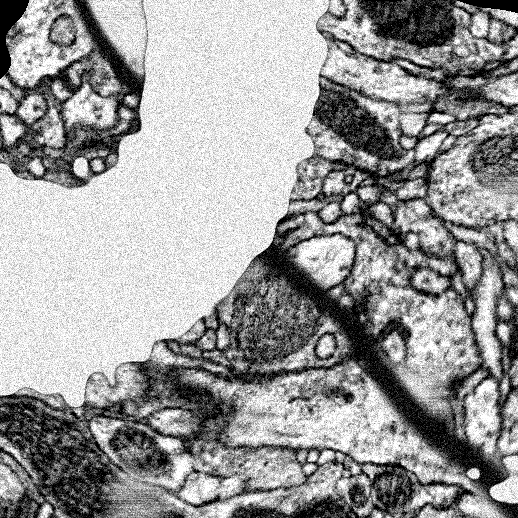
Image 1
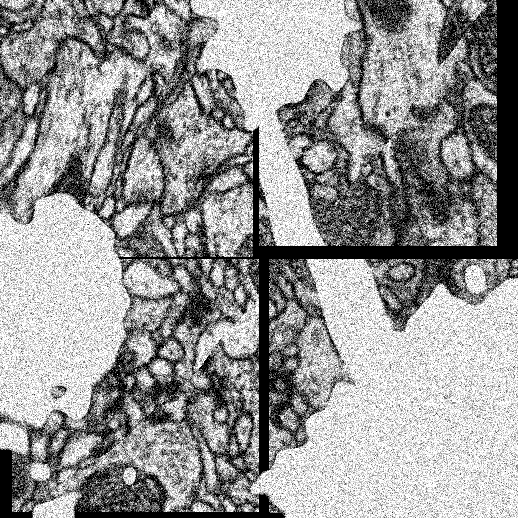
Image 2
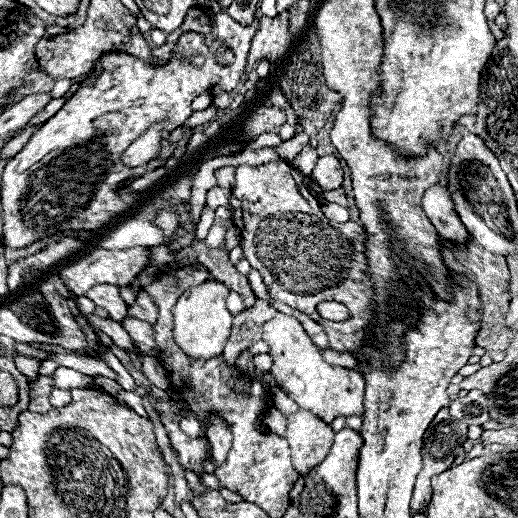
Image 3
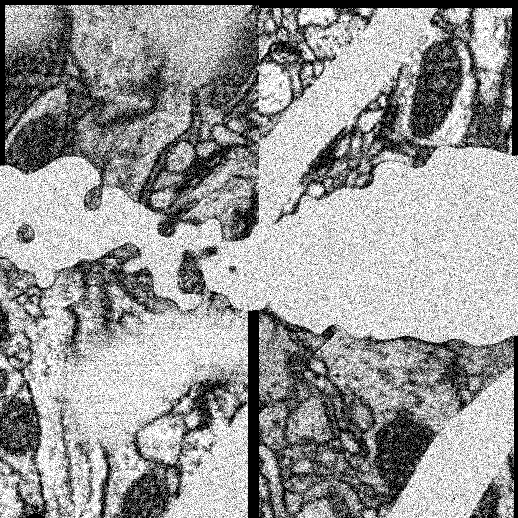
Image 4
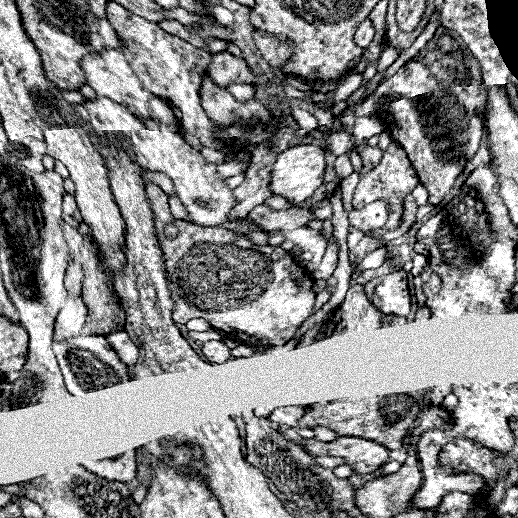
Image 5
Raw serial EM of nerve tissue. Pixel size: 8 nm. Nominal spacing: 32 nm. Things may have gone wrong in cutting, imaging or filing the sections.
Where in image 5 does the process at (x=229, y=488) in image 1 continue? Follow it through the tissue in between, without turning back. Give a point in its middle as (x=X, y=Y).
(x=72, y=285)

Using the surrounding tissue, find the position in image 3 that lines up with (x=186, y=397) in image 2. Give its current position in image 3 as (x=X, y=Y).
(x=142, y=392)

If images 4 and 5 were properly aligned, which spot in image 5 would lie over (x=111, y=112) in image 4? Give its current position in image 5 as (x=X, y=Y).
(x=169, y=445)

